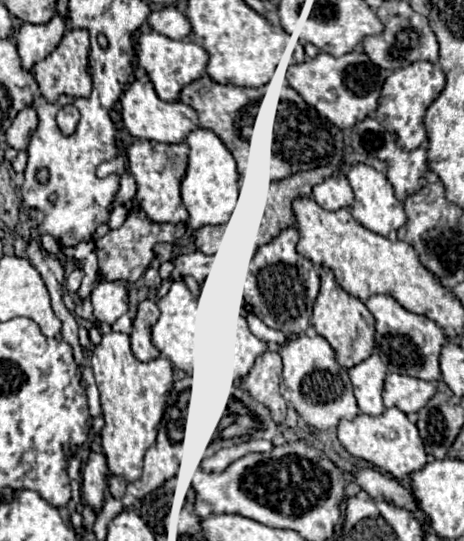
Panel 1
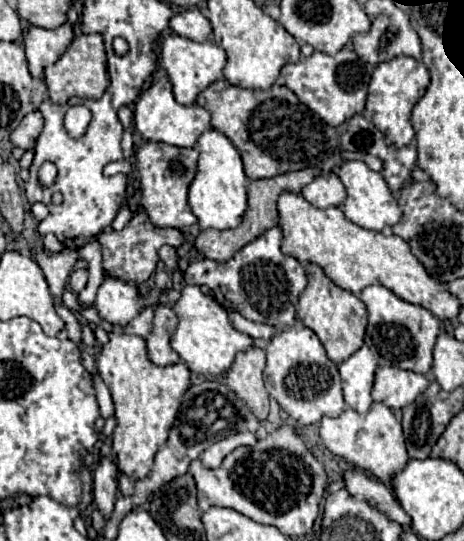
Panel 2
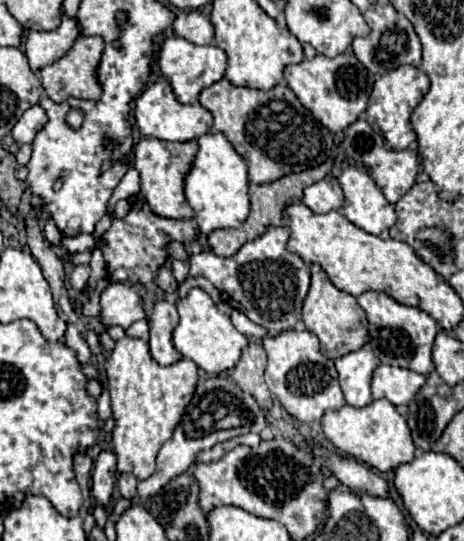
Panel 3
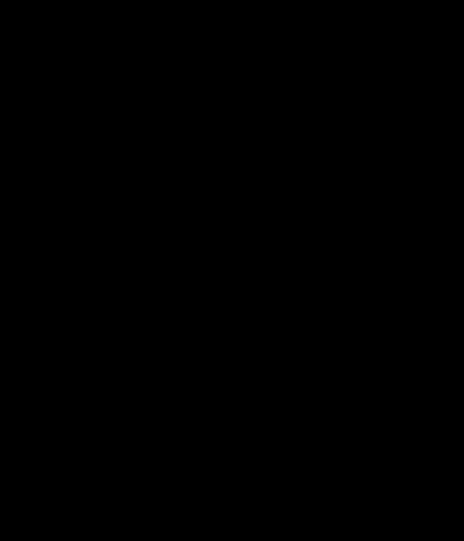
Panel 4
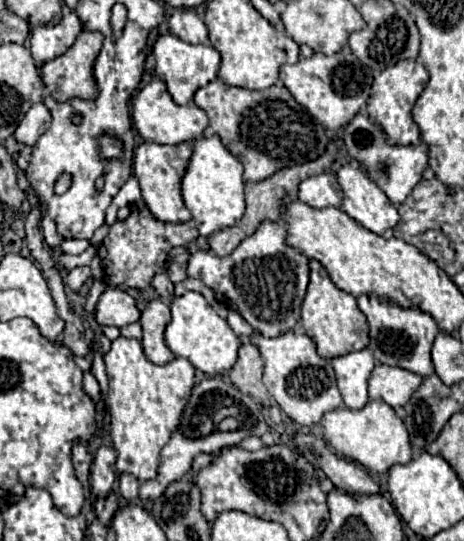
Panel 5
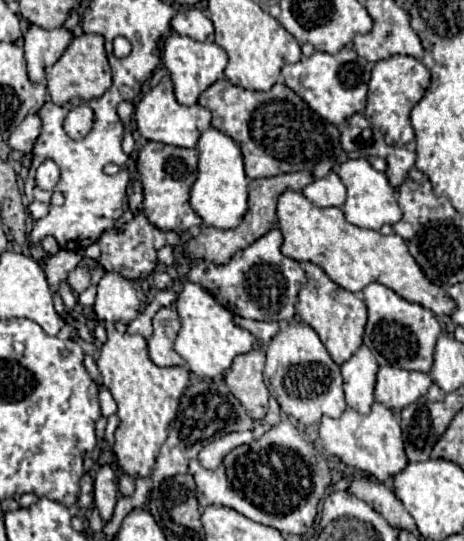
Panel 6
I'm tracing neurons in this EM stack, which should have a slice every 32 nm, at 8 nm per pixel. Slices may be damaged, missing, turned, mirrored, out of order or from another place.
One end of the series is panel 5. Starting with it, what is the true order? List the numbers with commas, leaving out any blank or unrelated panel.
5, 3, 1, 2, 6

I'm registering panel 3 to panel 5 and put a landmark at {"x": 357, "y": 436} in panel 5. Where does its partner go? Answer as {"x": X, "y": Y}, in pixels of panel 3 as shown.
{"x": 359, "y": 433}

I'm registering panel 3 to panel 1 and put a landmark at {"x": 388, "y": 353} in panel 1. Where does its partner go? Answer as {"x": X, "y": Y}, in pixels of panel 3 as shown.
{"x": 380, "y": 344}

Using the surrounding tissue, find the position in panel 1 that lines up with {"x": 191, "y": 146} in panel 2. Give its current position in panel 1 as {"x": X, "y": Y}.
{"x": 182, "y": 143}

